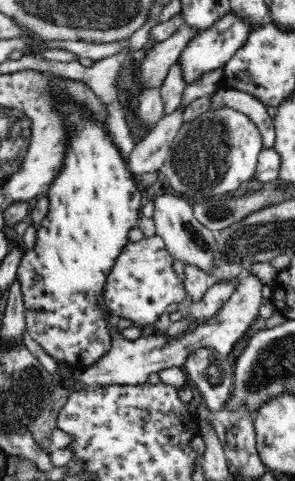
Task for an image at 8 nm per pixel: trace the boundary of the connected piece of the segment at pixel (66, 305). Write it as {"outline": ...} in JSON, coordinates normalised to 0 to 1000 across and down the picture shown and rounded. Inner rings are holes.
{"outline":[[[169,183],[163,189],[169,189],[169,198],[183,198],[183,227],[203,235],[203,243],[217,247],[217,258],[224,258],[224,316],[217,316],[217,333],[210,335],[203,353],[197,353],[190,372],[180,376],[180,383],[169,385],[166,399],[156,405],[166,418],[166,441],[156,457],[149,457],[149,462],[136,466],[136,474],[125,476],[122,511],[115,511],[108,524],[85,524],[85,532],[71,538],[64,557],[58,559],[54,578],[68,588],[75,611],[81,613],[78,626],[85,636],[92,692],[136,715],[183,748],[220,751],[258,769],[319,757],[325,748],[339,748],[339,744],[359,736],[363,728],[373,728],[380,703],[373,701],[373,690],[366,690],[366,678],[359,678],[359,661],[349,657],[356,649],[359,657],[373,655],[373,651],[366,644],[359,647],[346,599],[353,599],[353,590],[359,590],[359,574],[373,570],[376,557],[397,545],[400,532],[414,526],[414,516],[424,516],[427,507],[437,503],[434,484],[464,470],[468,457],[481,451],[475,430],[481,403],[458,383],[451,362],[431,347],[427,328],[414,326],[407,310],[386,299],[356,258],[322,249],[302,233],[288,233],[295,225],[288,225],[281,216],[247,212],[214,187],[200,187],[200,183]]]}

